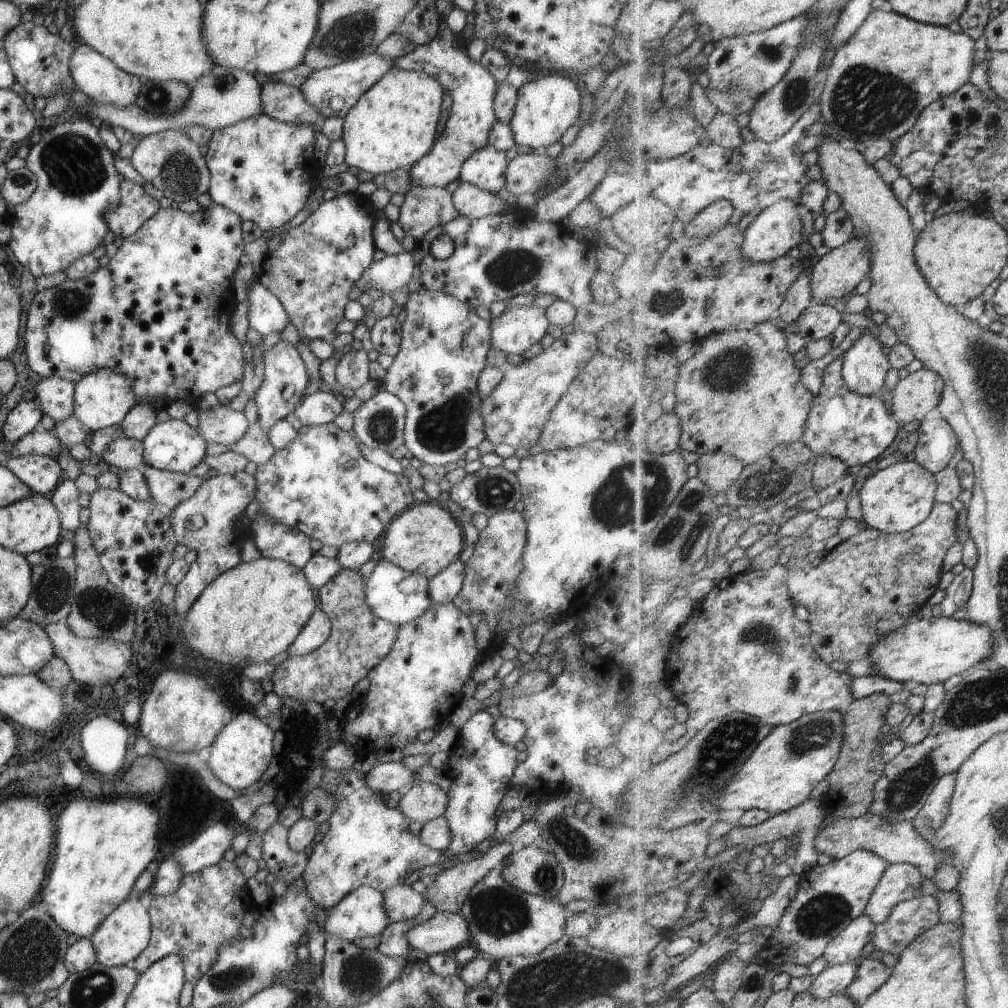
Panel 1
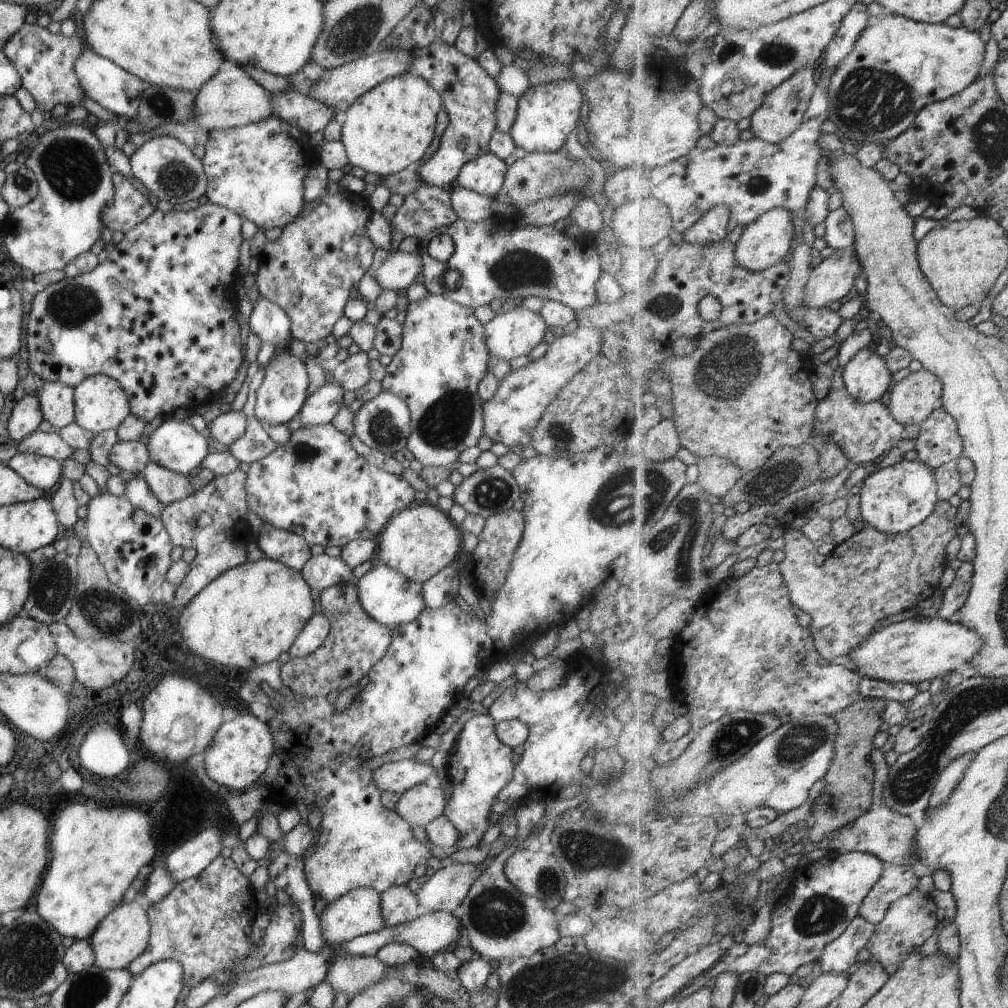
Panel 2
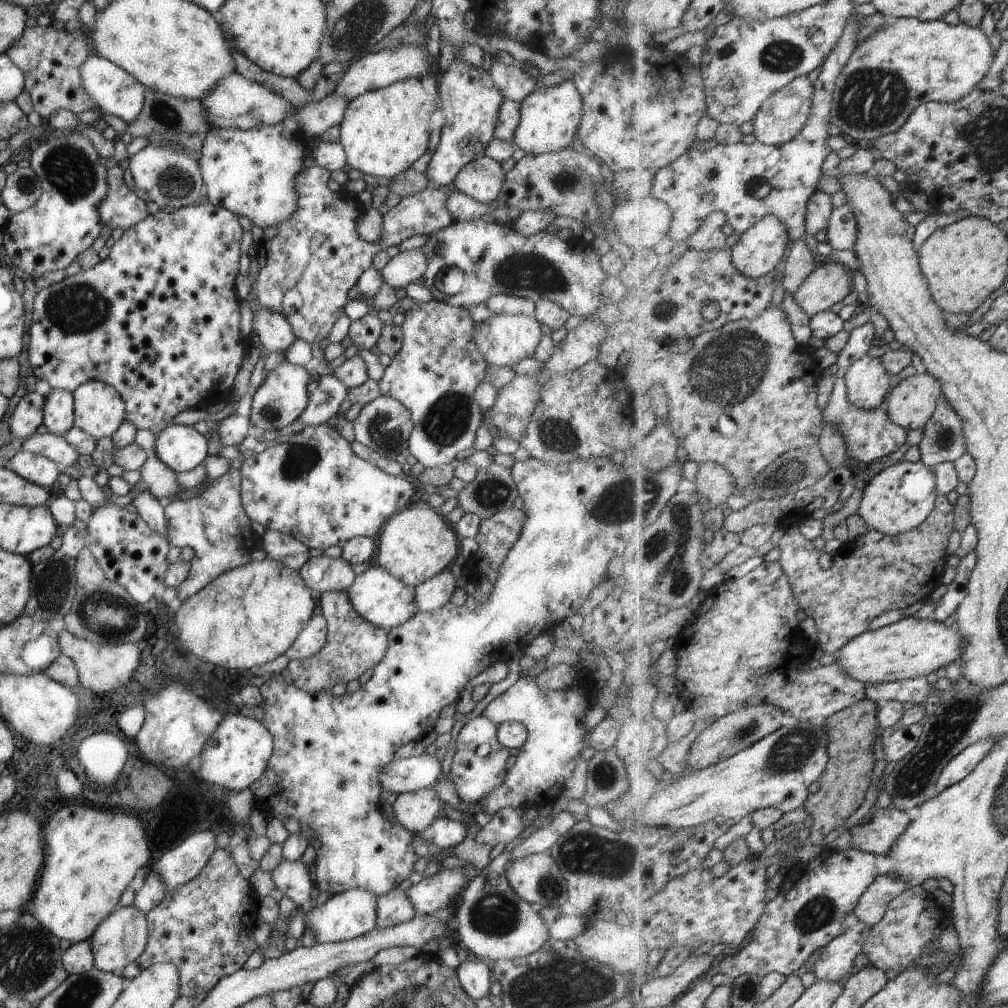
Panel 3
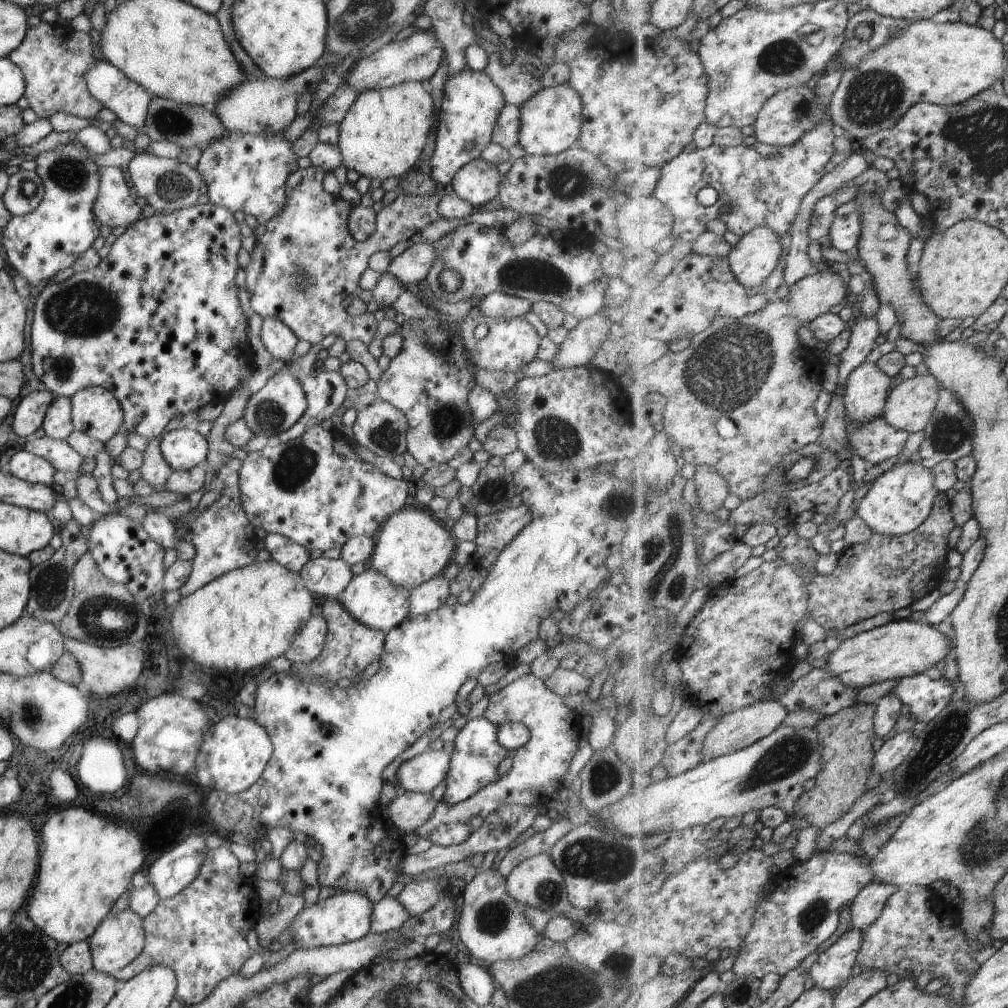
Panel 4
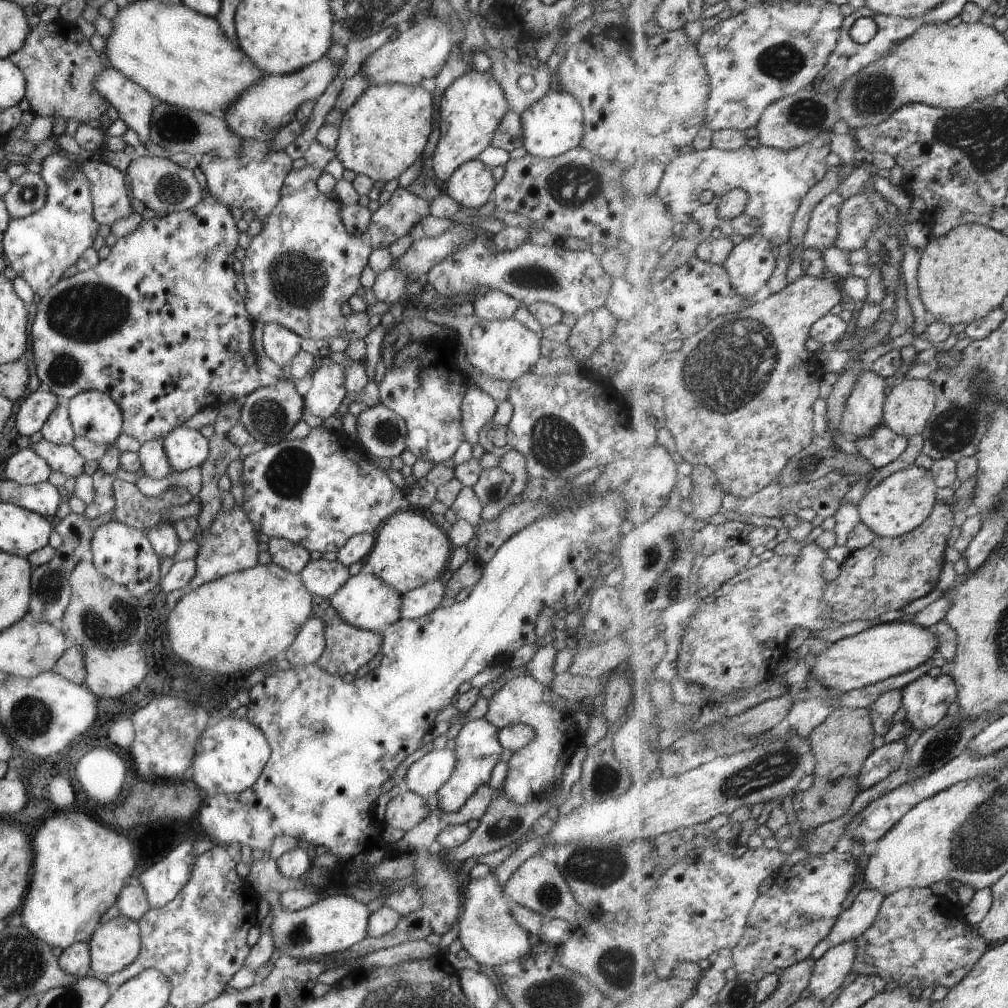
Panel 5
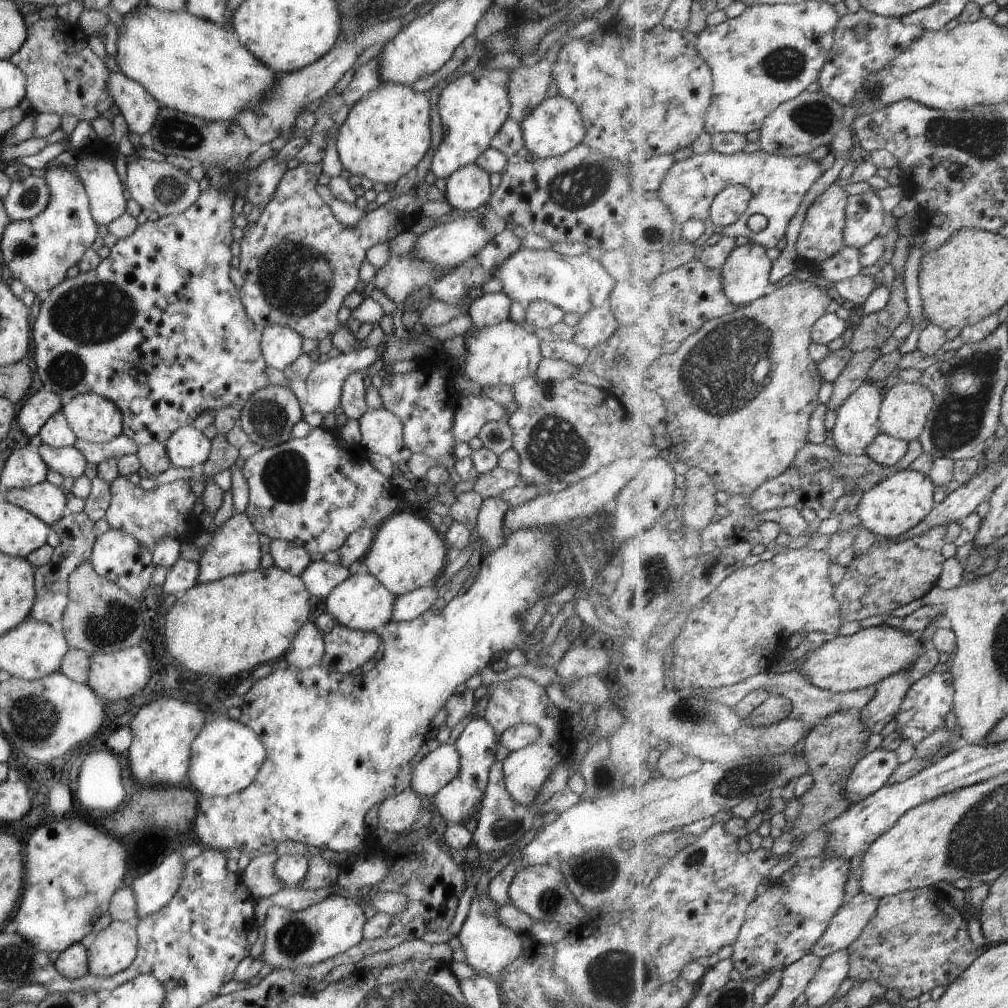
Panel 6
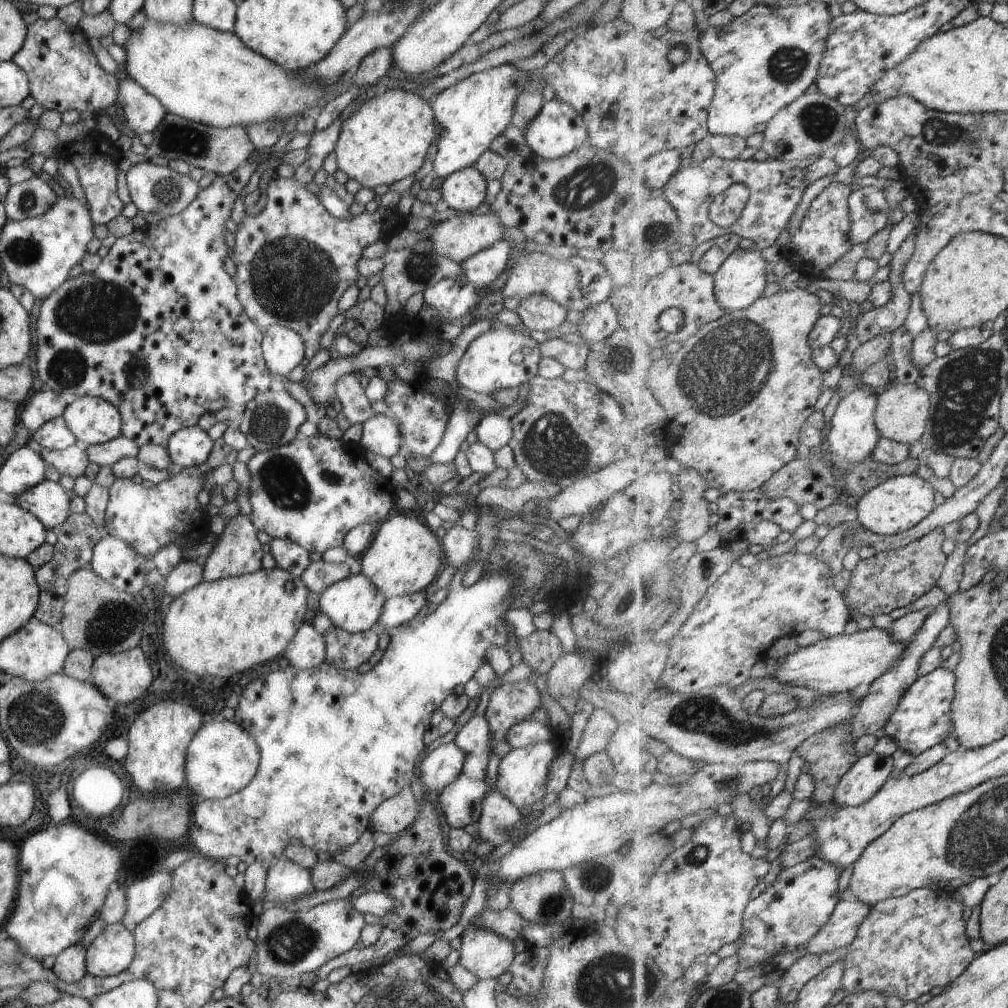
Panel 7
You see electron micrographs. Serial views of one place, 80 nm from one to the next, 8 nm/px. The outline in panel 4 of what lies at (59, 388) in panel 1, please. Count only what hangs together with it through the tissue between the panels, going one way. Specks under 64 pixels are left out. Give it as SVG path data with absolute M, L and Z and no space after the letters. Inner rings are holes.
M54 397L45 412L42 428L45 436L65 440L73 432L70 416L70 398Z

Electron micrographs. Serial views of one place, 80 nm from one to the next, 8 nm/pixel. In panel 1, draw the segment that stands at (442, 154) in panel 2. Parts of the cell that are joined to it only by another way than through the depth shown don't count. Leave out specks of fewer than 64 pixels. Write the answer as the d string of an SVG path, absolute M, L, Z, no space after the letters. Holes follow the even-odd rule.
M443 19L439 20L438 32L425 44L414 46L405 56L394 58L393 66L419 71L437 79L443 93L449 93L452 105L446 120L446 128L431 148L408 167L411 187L449 187L457 182L460 166L466 158L486 145L489 131L496 121L493 97L497 81L483 68L475 57L467 55L457 37Z

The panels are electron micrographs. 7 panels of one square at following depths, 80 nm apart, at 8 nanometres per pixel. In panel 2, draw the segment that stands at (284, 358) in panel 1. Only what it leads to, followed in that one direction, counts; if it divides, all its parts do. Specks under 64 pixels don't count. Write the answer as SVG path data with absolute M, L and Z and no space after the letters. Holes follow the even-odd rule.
M287 348L279 352L279 354L273 355L263 367L265 374L256 390L254 415L263 424L263 427L267 428L276 424L285 423L299 412L306 398L305 389L309 382L303 361L290 355L287 352ZM285 386L291 388L291 396L283 396L283 388Z

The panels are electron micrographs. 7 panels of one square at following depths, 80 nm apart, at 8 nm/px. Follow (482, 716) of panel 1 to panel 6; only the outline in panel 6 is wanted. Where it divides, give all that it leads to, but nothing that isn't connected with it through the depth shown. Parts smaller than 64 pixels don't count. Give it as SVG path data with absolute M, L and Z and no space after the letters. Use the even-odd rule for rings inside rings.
M473 717L465 724L454 742L455 750L459 754L457 774L431 797L436 816L449 824L465 824L469 819L476 818L476 806L479 807L477 804L482 798L490 766L495 760L498 737L493 727L489 726L483 717Z

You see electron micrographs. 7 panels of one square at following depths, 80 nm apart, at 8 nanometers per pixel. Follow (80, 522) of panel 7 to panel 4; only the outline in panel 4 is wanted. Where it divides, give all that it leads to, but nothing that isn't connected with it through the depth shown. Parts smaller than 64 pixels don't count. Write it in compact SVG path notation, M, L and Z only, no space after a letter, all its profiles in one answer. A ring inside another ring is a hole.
M73 518L65 524L56 527L56 532L61 537L61 546L45 562L33 565L29 570L29 598L23 608L23 613L39 621L58 624L65 615L71 598L73 598L74 585L72 582L72 569L75 562L88 551L87 533L89 526L81 526Z

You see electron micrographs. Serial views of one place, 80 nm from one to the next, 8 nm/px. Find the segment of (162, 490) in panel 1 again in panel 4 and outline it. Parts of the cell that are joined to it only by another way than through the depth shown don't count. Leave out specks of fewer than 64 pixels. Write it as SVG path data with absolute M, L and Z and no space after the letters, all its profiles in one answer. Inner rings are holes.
M161 436L149 439L147 447L141 452L142 464L139 468L141 478L149 482L153 486L153 490L157 491L161 491L165 478L172 472L159 450L159 444L161 444Z

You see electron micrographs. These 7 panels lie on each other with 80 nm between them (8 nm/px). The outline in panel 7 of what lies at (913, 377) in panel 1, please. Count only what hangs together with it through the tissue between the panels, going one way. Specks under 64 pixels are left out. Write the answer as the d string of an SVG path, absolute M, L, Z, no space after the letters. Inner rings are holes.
M892 382L887 388L877 393L876 426L880 436L901 444L913 444L922 441L930 418L931 402L927 390L917 384Z

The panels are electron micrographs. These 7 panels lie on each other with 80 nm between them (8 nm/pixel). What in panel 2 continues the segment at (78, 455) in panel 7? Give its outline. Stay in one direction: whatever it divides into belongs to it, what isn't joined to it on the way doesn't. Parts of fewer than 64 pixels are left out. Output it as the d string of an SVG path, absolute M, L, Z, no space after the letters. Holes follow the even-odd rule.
M35 429L19 441L16 452L35 453L61 462L64 458L71 457L72 449L64 443L57 431L44 433Z

